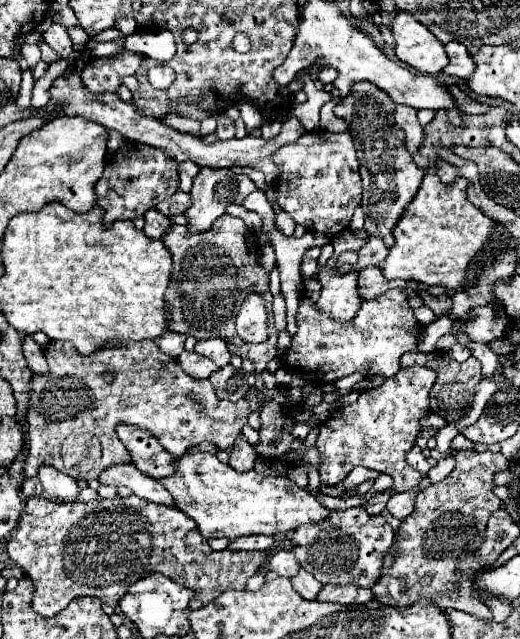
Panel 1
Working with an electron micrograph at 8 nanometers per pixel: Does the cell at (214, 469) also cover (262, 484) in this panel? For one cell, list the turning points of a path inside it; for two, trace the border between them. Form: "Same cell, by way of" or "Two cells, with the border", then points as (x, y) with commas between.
Same cell, by way of (239, 480)

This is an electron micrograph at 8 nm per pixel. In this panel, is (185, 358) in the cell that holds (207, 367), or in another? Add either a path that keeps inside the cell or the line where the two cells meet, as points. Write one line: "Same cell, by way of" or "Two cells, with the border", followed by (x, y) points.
Same cell, by way of (197, 367)

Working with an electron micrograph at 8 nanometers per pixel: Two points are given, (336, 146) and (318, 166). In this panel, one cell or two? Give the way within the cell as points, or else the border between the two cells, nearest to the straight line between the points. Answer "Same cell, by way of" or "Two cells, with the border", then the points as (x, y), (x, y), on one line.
Same cell, by way of (323, 155)

